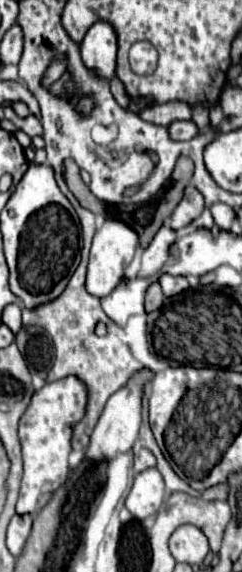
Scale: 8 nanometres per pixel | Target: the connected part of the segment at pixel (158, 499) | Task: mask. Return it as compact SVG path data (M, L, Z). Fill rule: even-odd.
M149 468L135 476L135 482L125 500L125 506L137 520L145 520L161 508L163 500L165 500L163 478L157 468Z

